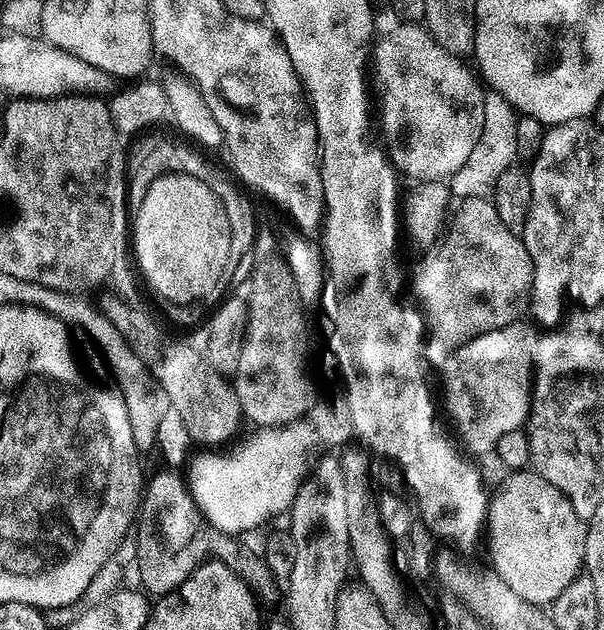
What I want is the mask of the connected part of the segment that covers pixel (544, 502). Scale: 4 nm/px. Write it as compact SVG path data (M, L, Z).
M525 468L507 475L508 479L500 486L500 491L495 491L489 503L488 530L492 532L492 554L496 558L496 572L500 575L508 587L530 604L541 608L551 607L562 592L578 577L581 577L585 569L584 553L586 552L586 532L588 524L585 519L574 512L574 504L566 500L550 480L546 480L535 469Z

